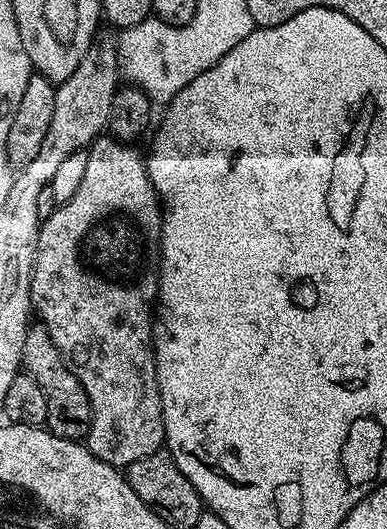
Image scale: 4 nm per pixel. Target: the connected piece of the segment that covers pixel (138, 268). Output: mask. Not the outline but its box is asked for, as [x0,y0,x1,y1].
[29,137,165,469]

